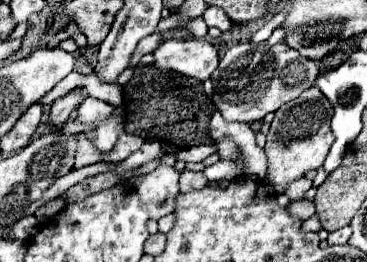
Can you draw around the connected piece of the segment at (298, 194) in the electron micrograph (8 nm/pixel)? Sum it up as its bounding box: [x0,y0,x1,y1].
[285,179,311,201]

